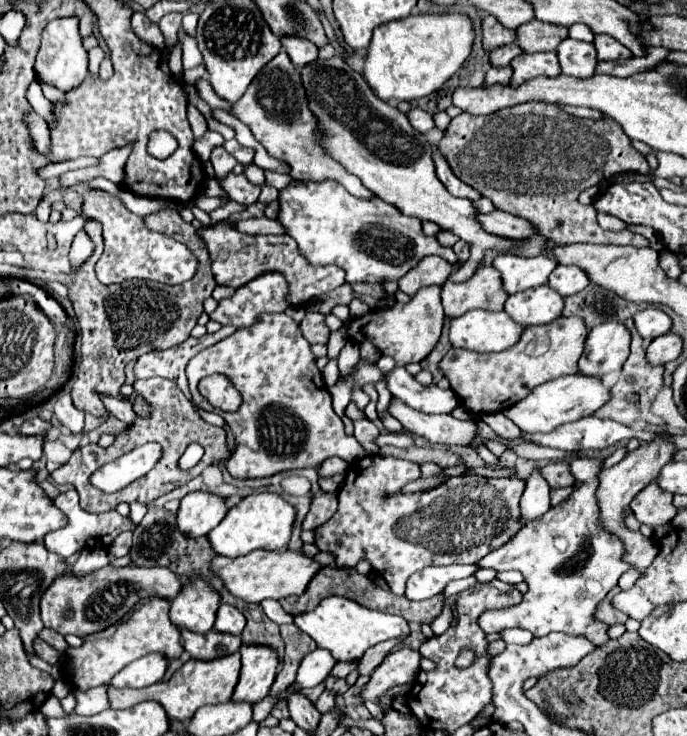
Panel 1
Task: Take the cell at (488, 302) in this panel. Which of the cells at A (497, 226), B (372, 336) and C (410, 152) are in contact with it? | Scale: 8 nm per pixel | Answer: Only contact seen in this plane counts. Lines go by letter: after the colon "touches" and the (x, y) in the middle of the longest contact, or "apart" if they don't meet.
A: apart
B: touches (441, 302)
C: touches (463, 280)

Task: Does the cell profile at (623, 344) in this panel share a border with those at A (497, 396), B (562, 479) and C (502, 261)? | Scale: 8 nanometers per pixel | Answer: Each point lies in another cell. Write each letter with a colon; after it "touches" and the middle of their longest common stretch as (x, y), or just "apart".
A: touches (583, 351)
B: apart
C: apart

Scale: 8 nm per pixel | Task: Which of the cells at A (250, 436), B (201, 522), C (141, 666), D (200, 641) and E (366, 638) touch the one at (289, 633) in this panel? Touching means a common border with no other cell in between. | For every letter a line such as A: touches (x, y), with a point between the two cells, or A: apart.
A: apart
B: apart
C: apart
D: apart
E: touches (305, 633)

